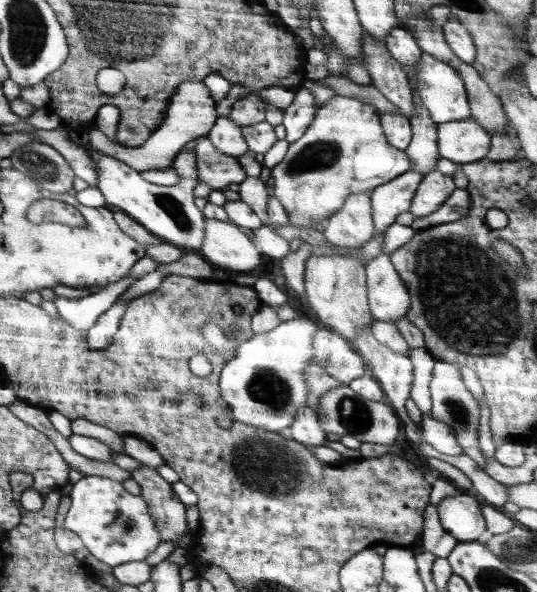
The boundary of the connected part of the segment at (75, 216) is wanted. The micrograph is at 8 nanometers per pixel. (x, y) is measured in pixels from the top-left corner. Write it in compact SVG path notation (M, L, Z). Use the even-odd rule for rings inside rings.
M38 200L29 208L27 215L33 224L60 223L69 227L87 227L82 214L72 204L58 200Z

